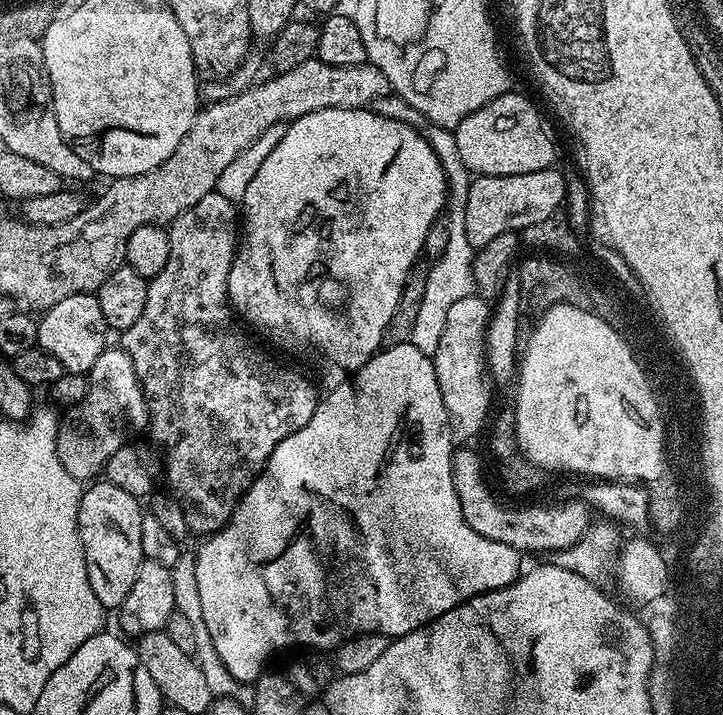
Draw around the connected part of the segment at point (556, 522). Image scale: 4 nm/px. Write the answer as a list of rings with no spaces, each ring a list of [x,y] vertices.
[[[460,446],[453,451],[452,477],[458,502],[462,506],[462,518],[466,518],[470,530],[478,530],[482,538],[506,542],[506,546],[521,554],[547,554],[566,546],[574,546],[574,542],[578,542],[578,538],[582,538],[582,534],[588,529],[590,509],[575,498],[569,498],[565,504],[556,504],[553,508],[503,508],[492,497],[492,492],[484,481],[484,464],[472,446]]]

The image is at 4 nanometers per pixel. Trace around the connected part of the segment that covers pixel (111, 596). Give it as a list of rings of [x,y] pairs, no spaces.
[[[103,478],[89,483],[81,491],[76,521],[86,558],[86,574],[90,578],[90,590],[94,590],[98,602],[102,602],[106,610],[119,609],[122,598],[126,598],[126,593],[130,591],[130,586],[134,583],[135,576],[138,575],[138,566],[145,560],[142,554],[142,518],[144,515],[141,501],[137,497],[126,494],[122,486],[114,486]]]

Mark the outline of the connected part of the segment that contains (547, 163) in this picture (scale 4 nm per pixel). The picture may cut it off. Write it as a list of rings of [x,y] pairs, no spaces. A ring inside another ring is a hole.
[[[509,90],[486,102],[474,114],[462,118],[454,130],[456,152],[460,160],[476,176],[509,176],[530,174],[534,170],[553,167],[556,140],[544,116],[520,92]]]

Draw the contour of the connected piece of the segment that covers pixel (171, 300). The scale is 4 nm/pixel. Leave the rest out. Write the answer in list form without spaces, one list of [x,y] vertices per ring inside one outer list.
[[[213,190],[206,194],[206,198],[201,198],[199,202],[194,202],[190,210],[178,214],[172,223],[167,225],[168,237],[170,238],[170,258],[166,258],[166,266],[162,266],[160,273],[148,280],[146,290],[146,307],[142,309],[142,315],[138,322],[130,326],[122,334],[122,347],[126,354],[130,354],[130,362],[134,362],[134,370],[138,376],[138,382],[144,391],[144,400],[148,403],[148,426],[147,435],[151,443],[162,453],[162,480],[167,491],[182,506],[182,514],[186,514],[186,526],[189,533],[203,538],[211,536],[217,532],[222,525],[228,523],[232,516],[232,511],[236,508],[244,491],[249,488],[259,472],[264,468],[264,463],[274,452],[274,446],[282,442],[282,438],[290,438],[294,430],[302,430],[306,422],[310,420],[310,414],[314,414],[318,403],[316,388],[300,372],[295,372],[292,368],[283,368],[280,364],[275,364],[264,353],[252,348],[246,348],[243,338],[236,330],[233,309],[229,305],[227,276],[230,274],[232,260],[236,256],[238,245],[238,208],[233,201],[222,198],[222,194]]]

